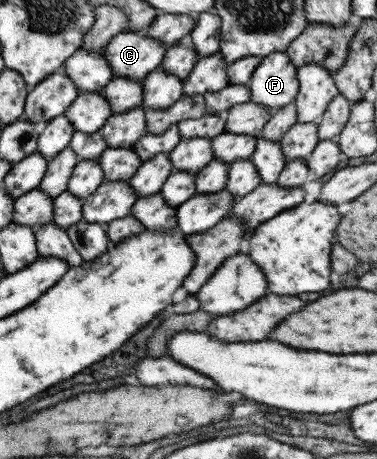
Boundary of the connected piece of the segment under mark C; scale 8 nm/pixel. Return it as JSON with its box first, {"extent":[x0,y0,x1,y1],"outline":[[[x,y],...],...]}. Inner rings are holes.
{"extent":[102,30,165,83],"outline":[[[124,30],[110,38],[102,56],[114,77],[141,83],[146,74],[160,68],[165,49],[150,36]]]}

